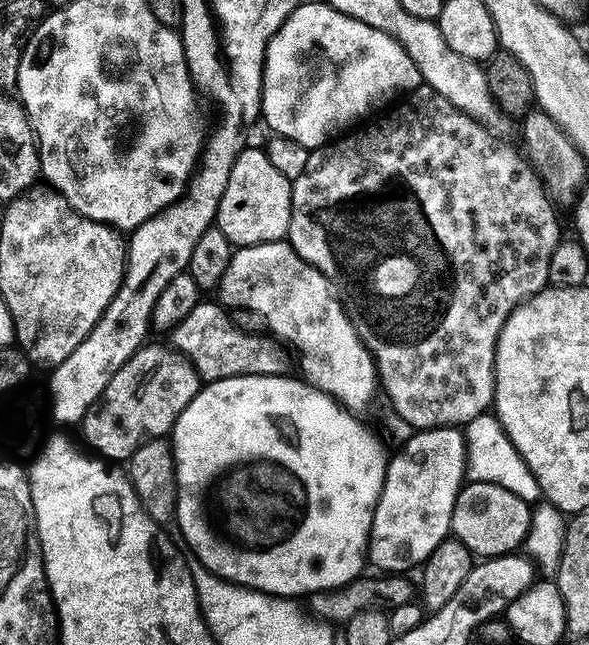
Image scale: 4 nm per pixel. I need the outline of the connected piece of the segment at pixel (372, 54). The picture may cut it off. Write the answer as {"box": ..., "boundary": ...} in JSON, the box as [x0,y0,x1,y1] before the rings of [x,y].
{"box":[262,2,421,150],"boundary":[[[301,2],[272,35],[272,41],[268,44],[264,58],[262,120],[273,128],[271,131],[275,135],[290,138],[311,150],[329,143],[357,122],[363,121],[363,116],[371,108],[387,100],[395,101],[401,94],[411,93],[421,84],[420,71],[418,66],[414,66],[414,58],[410,58],[403,46],[387,32],[374,30],[366,26],[366,22],[358,22],[342,14],[331,3]]]}

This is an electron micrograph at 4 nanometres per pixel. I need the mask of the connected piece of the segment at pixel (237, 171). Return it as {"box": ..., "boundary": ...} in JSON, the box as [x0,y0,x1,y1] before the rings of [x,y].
{"box":[215,146,292,246],"boundary":[[[246,146],[235,153],[233,160],[236,161],[228,172],[228,181],[222,184],[224,193],[216,211],[215,227],[234,246],[283,241],[292,217],[292,181],[270,162],[263,147]]]}

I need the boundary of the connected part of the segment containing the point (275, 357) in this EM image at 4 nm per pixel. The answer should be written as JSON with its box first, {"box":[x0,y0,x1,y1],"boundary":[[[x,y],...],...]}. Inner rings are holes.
{"box":[188,302,289,381],"boundary":[[[201,302],[188,315],[192,320],[192,357],[188,363],[195,368],[201,381],[225,380],[235,376],[283,376],[289,371],[280,353],[281,345],[271,335],[246,334],[238,330],[231,315],[220,308]]]}

